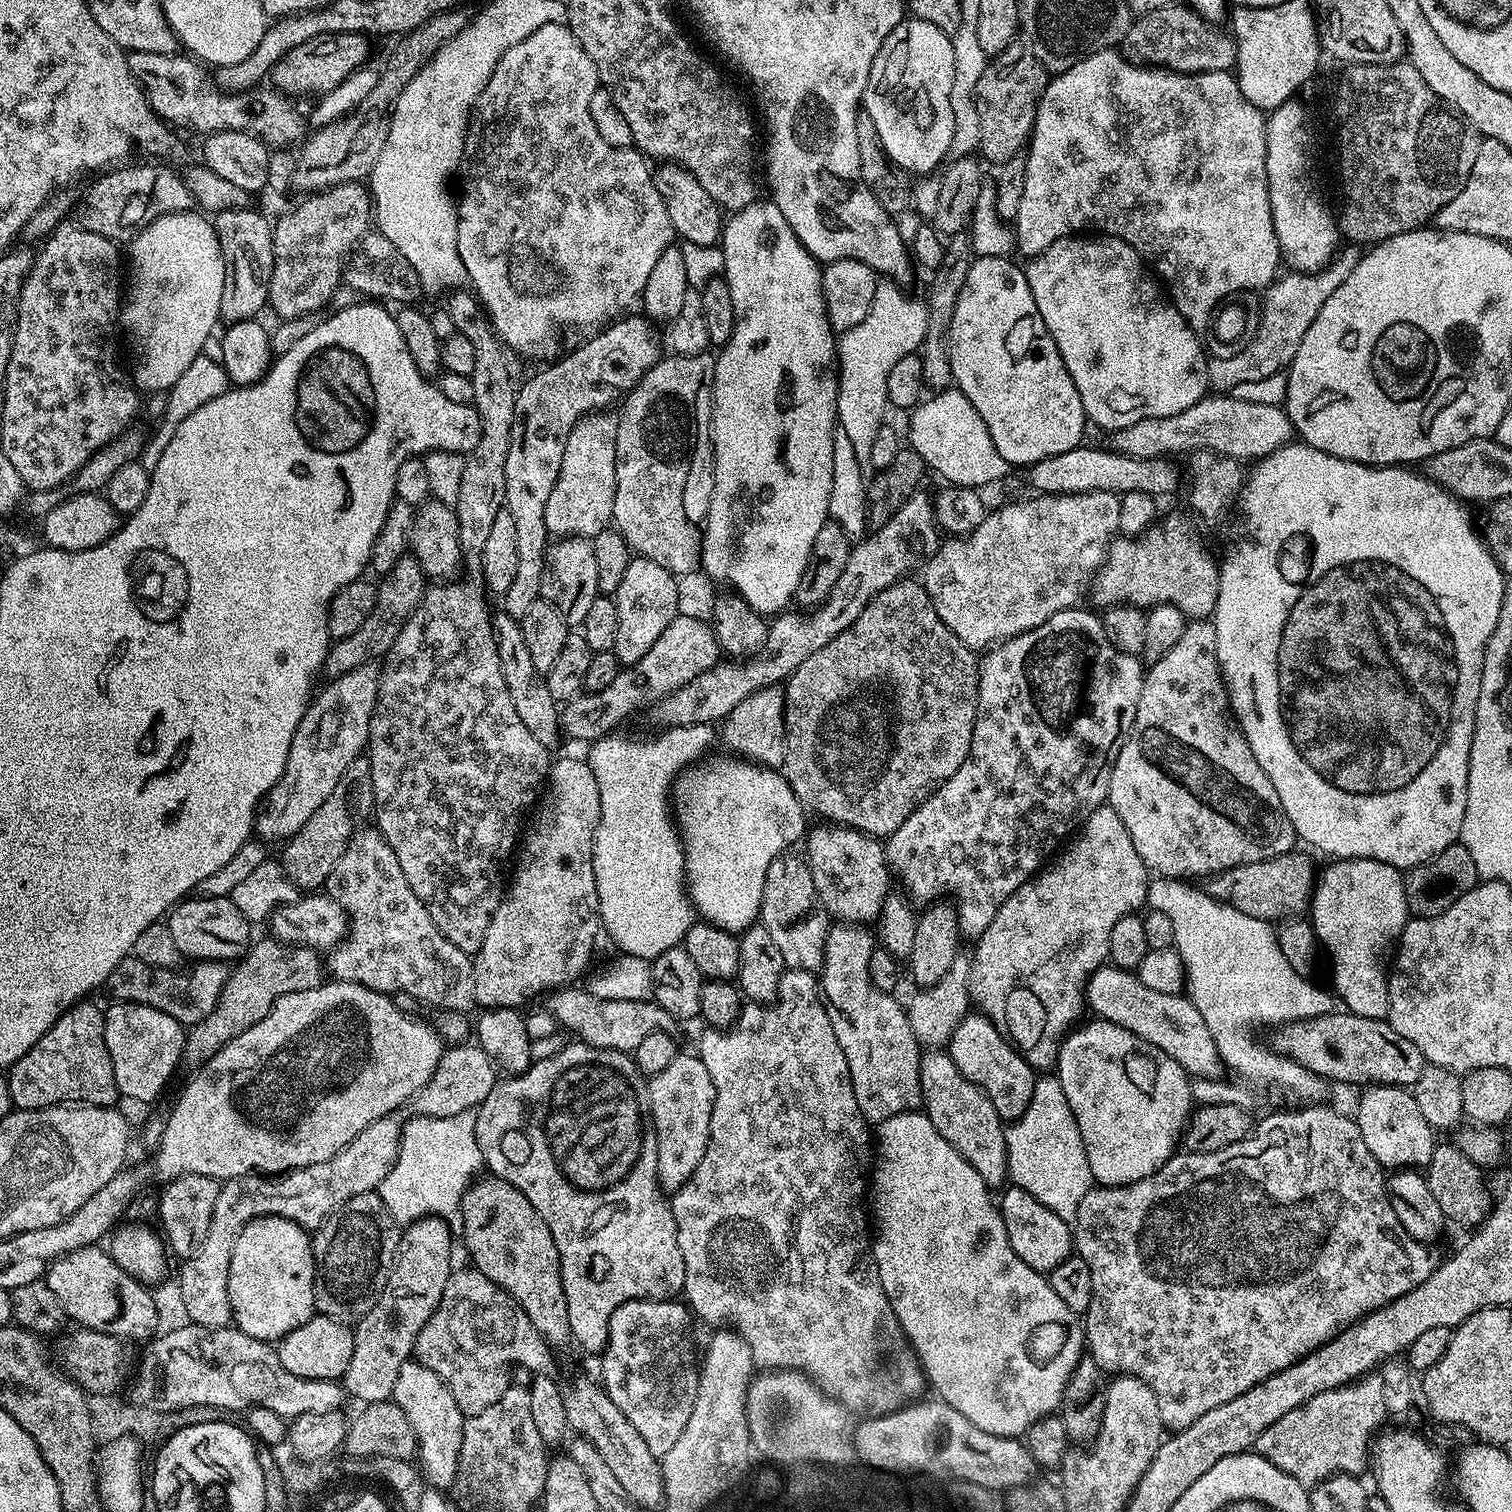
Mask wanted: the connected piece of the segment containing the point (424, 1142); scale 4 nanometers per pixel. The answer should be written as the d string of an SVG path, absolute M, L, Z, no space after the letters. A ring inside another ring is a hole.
M475 1111L454 1114L450 1118L412 1116L405 1119L398 1156L386 1178L382 1178L378 1191L382 1202L401 1226L424 1216L439 1216L452 1222L459 1217L464 1192L481 1168Z

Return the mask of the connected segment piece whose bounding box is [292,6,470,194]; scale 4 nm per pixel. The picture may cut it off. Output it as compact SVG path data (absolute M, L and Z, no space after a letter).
M467 7L451 8L445 12L429 15L427 22L412 32L405 32L392 48L384 69L380 72L380 81L364 96L364 101L353 112L324 124L316 133L309 135L299 145L295 153L296 166L292 188L300 194L315 194L328 188L336 188L339 184L355 184L369 179L378 162L378 154L382 154L382 146L386 146L386 134L390 134L392 111L398 102L402 90L414 74L427 62L434 53L450 38L454 38L470 19Z

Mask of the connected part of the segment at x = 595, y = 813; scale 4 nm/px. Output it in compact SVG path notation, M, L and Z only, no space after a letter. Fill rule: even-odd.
M576 756L553 759L546 777L546 787L531 817L532 825L530 820L522 836L522 847L515 861L516 873L513 876L511 873L504 898L490 918L490 930L486 930L486 938L482 938L482 950L474 953L474 994L481 1009L519 1009L520 1004L539 992L547 994L579 981L576 979L584 972L592 943L596 935L602 932L592 865L592 843L599 817L598 782L594 782L594 770L590 770L587 759L580 757L579 760Z

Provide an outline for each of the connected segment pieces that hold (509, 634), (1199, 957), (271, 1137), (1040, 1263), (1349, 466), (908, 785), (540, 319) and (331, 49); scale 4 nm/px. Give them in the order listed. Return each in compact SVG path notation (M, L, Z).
M503 612L493 615L493 632L498 646L499 662L502 664L502 676L506 678L506 686L510 690L510 702L514 702L514 710L518 710L518 718L522 718L522 726L542 742L546 749L555 749L554 746L562 740L562 725L560 723L561 709L558 701L550 694L548 681L537 670L531 661L530 650L526 647L522 637L519 621Z
M1156 878L1148 885L1148 899L1146 901L1149 909L1166 914L1170 918L1170 922L1174 922L1174 947L1180 953L1181 960L1184 963L1184 969L1187 972L1186 995L1189 1000L1194 1002L1194 1006L1198 1006L1198 1014L1202 1014L1202 1018L1206 1018L1206 1026L1210 1026L1210 1034L1214 1034L1214 1042L1218 1046L1218 1054L1221 1061L1225 1065L1228 1064L1249 1084L1252 1088L1281 1088L1284 1092L1293 1092L1296 1096L1301 1096L1301 1101L1312 1102L1316 1095L1326 1087L1325 1081L1315 1073L1295 1064L1290 1058L1281 1056L1279 1051L1267 1048L1264 1044L1256 1041L1256 1036L1252 1031L1260 1028L1263 1024L1280 1024L1279 1026L1287 1026L1295 1024L1298 1020L1313 1020L1319 1016L1329 1016L1331 1012L1337 1011L1338 1000L1335 995L1327 987L1319 988L1307 976L1298 974L1298 970L1294 970L1294 966L1290 966L1290 962L1286 962L1286 954L1282 954L1282 946L1278 946L1278 938L1276 937L1275 927L1269 921L1259 920L1258 918L1250 918L1250 914L1242 914L1242 910L1234 910L1234 906L1218 902L1214 897L1209 896L1203 887L1191 888L1191 883L1185 882L1180 878Z
M329 979L321 982L314 990L298 990L298 994L286 994L278 998L278 1002L274 1002L270 1014L266 1014L262 1022L254 1022L250 1030L226 1042L226 1046L222 1046L222 1050L218 1050L214 1058L205 1062L193 1075L197 1076L181 1090L172 1113L164 1120L164 1130L155 1149L157 1178L160 1182L167 1182L186 1174L202 1174L206 1178L223 1182L253 1174L287 1174L298 1168L314 1166L314 1162L326 1162L334 1158L334 1154L350 1146L350 1142L354 1142L354 1138L358 1138L358 1134L362 1134L362 1130L366 1130L370 1122L378 1122L378 1118L386 1114L401 1111L413 1096L420 1093L422 1086L430 1082L434 1070L440 1065L442 1054L446 1051L446 1044L431 1023L423 1024L418 1019L398 1010L391 995L345 980Z
M1015 1186L1003 1189L1004 1197L999 1197L998 1207L1002 1214L1002 1222L1006 1226L1006 1234L1014 1254L1026 1262L1036 1272L1050 1273L1058 1262L1062 1262L1074 1252L1074 1228L1067 1220L1063 1220L1054 1210L1046 1210L1034 1194Z
M1293 442L1293 443L1290 443L1290 444L1288 444L1288 445L1286 445L1286 447L1284 447L1284 448L1279 448L1279 449L1278 449L1278 450L1274 450L1274 451L1273 451L1273 452L1272 452L1272 453L1270 453L1270 454L1269 454L1269 455L1268 455L1268 456L1265 456L1265 457L1263 457L1263 458L1261 458L1261 459L1259 459L1259 460L1257 460L1257 461L1255 461L1255 464L1254 464L1254 467L1253 467L1253 468L1256 468L1256 469L1254 469L1254 470L1253 470L1253 472L1252 472L1252 469L1251 469L1251 471L1249 471L1249 472L1248 472L1248 473L1247 473L1247 476L1246 476L1246 479L1245 479L1245 482L1244 482L1244 488L1243 488L1243 490L1242 490L1242 491L1241 491L1241 492L1240 492L1240 499L1239 499L1239 501L1238 501L1238 509L1239 509L1239 508L1240 508L1240 513L1238 513L1238 514L1237 514L1237 516L1236 516L1236 521L1234 521L1234 522L1233 522L1233 524L1232 524L1232 525L1230 525L1230 526L1229 526L1229 528L1228 528L1228 540L1229 540L1229 544L1228 544L1228 545L1226 545L1226 546L1225 546L1225 548L1224 548L1224 560L1223 560L1223 556L1222 556L1222 559L1221 559L1221 560L1220 560L1220 561L1219 561L1219 565L1220 565L1220 589L1219 589L1219 590L1218 590L1218 602L1217 602L1217 603L1216 603L1216 611L1215 611L1215 613L1214 613L1214 623L1215 623L1215 625L1216 625L1216 649L1217 649L1217 650L1218 650L1218 662L1219 662L1219 663L1220 663L1220 672L1221 672L1221 673L1222 673L1222 674L1223 674L1223 675L1224 675L1224 686L1225 686L1225 688L1227 688L1227 689L1228 689L1228 702L1229 702L1229 705L1230 705L1230 711L1231 711L1231 713L1232 713L1232 715L1233 715L1233 717L1234 717L1234 719L1235 719L1235 721L1236 721L1236 723L1237 723L1237 724L1239 724L1239 725L1240 725L1240 729L1242 729L1242 730L1243 730L1243 731L1244 731L1244 737L1245 737L1245 738L1246 738L1246 742L1250 742L1250 750L1254 750L1254 758L1258 758L1258 766L1262 766L1262 770L1263 770L1263 771L1264 771L1264 773L1265 773L1265 774L1266 774L1266 778L1270 778L1270 782L1274 782L1274 790L1275 790L1275 791L1276 791L1276 793L1277 793L1277 794L1278 794L1278 802L1282 802L1282 810L1286 810L1286 818L1290 818L1290 822L1291 822L1291 823L1292 823L1292 825L1293 825L1293 826L1294 826L1294 830L1295 830L1295 831L1296 831L1296 835L1297 835L1297 837L1299 837L1299 839L1300 839L1300 840L1301 840L1301 841L1303 841L1303 843L1304 843L1304 840L1305 840L1305 842L1306 842L1306 843L1308 843L1308 844L1313 844L1313 846L1314 846L1314 847L1316 847L1316 848L1317 848L1317 850L1318 850L1318 851L1320 851L1320 852L1325 852L1325 854L1326 854L1326 855L1328 855L1328 858L1339 858L1339 859L1342 859L1342 860L1357 860L1357 859L1358 859L1358 858L1366 858L1366 859L1367 859L1367 860L1377 860L1377 861L1378 861L1378 862L1386 862L1386 863L1387 863L1387 864L1389 864L1389 865L1390 865L1390 866L1394 866L1394 867L1395 867L1395 868L1398 868L1398 869L1401 869L1401 870L1407 870L1407 869L1410 869L1410 868L1417 868L1417 867L1418 867L1418 866L1419 866L1419 865L1420 865L1420 864L1421 864L1421 863L1422 863L1422 862L1426 862L1426 861L1427 861L1427 860L1429 860L1429 859L1430 859L1430 858L1434 858L1434 857L1435 857L1435 856L1437 856L1437 855L1438 855L1438 854L1442 854L1442 850L1446 850L1446 849L1447 849L1447 848L1449 848L1449 847L1450 847L1450 846L1451 846L1451 844L1454 844L1454 843L1457 843L1457 841L1459 841L1459 839L1460 839L1460 831L1461 831L1461 830L1462 830L1462 818L1463 818L1463 817L1464 817L1464 815L1465 815L1465 814L1466 814L1466 786L1467 786L1467 785L1468 785L1468 763L1469 763L1469 762L1470 762L1470 746L1471 746L1471 745L1472 745L1472 735L1473 735L1473 734L1474 734L1474 714L1475 714L1475 713L1476 713L1476 707L1477 707L1477 706L1478 706L1478 694L1479 694L1479 693L1480 693L1480 683L1481 683L1481 682L1482 682L1482 666L1483 666L1483 665L1484 665L1484 651L1485 651L1485 650L1486 650L1486 646L1487 646L1487 645L1488 645L1488 643L1489 643L1489 642L1490 642L1490 638L1491 638L1491 637L1492 637L1492 635L1493 635L1493 634L1494 634L1494 630L1495 630L1495 629L1496 629L1496 627L1497 627L1497 626L1498 626L1498 618L1499 618L1499 617L1500 617L1500 615L1501 615L1501 614L1502 614L1502 600L1503 600L1503 598L1504 598L1504 585L1505 585L1505 583L1506 583L1506 574L1505 574L1505 572L1503 572L1503 571L1502 571L1502 569L1500 569L1500 567L1499 567L1499 566L1498 566L1498 562L1497 562L1497 561L1496 561L1496 560L1495 560L1495 558L1494 558L1494 557L1492 557L1492 551L1490 551L1490 549L1488 549L1488 546L1487 546L1487 543L1485 543L1485 541L1484 541L1484 540L1483 540L1483 539L1482 539L1482 536L1481 536L1481 533L1480 533L1480 532L1479 532L1479 531L1478 531L1478 528L1477 528L1477 525L1476 525L1476 528L1475 528L1475 526L1474 526L1474 525L1472 525L1472 516L1471 516L1471 514L1470 514L1470 513L1468 513L1468 508L1469 508L1469 505L1468 505L1468 504L1467 504L1467 503L1465 503L1465 501L1462 501L1462 500L1459 500L1459 499L1458 499L1458 497L1457 497L1457 496L1455 496L1455 495L1454 495L1454 494L1450 494L1450 493L1449 493L1449 492L1448 492L1448 491L1447 491L1447 490L1446 490L1446 489L1445 489L1445 488L1443 488L1443 487L1442 487L1442 486L1438 486L1438 485L1437 485L1437 484L1435 484L1435 482L1433 482L1433 480L1432 480L1432 479L1431 479L1431 478L1429 478L1429 477L1428 477L1428 476L1427 476L1427 475L1426 475L1426 474L1421 474L1421 473L1420 473L1420 472L1419 472L1419 471L1417 471L1417 472L1418 472L1418 473L1416 473L1416 472L1412 472L1412 471L1416 471L1416 470L1413 470L1413 469L1412 469L1412 468L1411 468L1411 467L1408 467L1408 466L1373 466L1373 465L1371 465L1371 464L1359 464L1359 463L1358 463L1358 462L1354 462L1354 461L1353 461L1353 460L1347 460L1347 459L1346 459L1346 458L1338 458L1338 457L1337 457L1337 456L1331 456L1331 455L1330 455L1330 454L1326 454L1326 453L1325 453L1325 452L1323 452L1323 451L1322 451L1322 450L1314 450L1314 449L1313 449L1313 448L1311 448L1311 447L1310 447L1310 445L1308 445L1308 444L1306 444L1306 443L1303 443L1303 442Z
M912 578L900 580L897 584L886 586L886 590L874 597L868 603L866 610L862 610L862 614L858 614L858 618L846 630L842 630L842 634L838 634L838 638L834 638L830 642L826 642L826 646L822 646L822 650L814 650L814 654L810 654L810 658L806 658L806 662L802 662L802 666L798 666L798 670L794 670L794 674L789 676L784 689L784 763L782 765L782 774L786 778L786 782L790 786L790 790L794 790L794 794L800 799L801 804L809 813L817 812L820 816L825 816L825 821L835 822L837 825L845 828L857 828L860 832L865 832L868 836L877 838L887 838L892 836L894 830L898 828L906 820L912 809L916 807L925 790L931 789L933 786L942 784L951 778L954 770L958 770L958 766L963 760L968 759L968 751L972 745L972 727L976 721L976 699L978 698L978 656L973 649L968 648L957 636L951 632L942 622L942 618L938 618L938 614L934 610L932 600L928 597L923 583L912 581Z
M567 23L551 24L542 26L542 30L534 30L530 38L518 42L518 46L510 46L510 50L502 54L498 66L494 66L494 74L490 74L490 82L486 82L486 90L482 90L470 113L464 141L462 175L459 177L460 192L458 188L456 200L458 258L462 258L462 266L466 266L471 291L487 312L492 328L505 349L513 353L516 351L520 356L551 357L551 352L560 344L560 331L563 328L596 330L623 317L631 309L628 307L643 297L646 278L650 278L662 250L669 248L674 240L670 214L666 214L666 202L662 202L662 194L658 194L653 169L648 169L649 161L635 147L610 146L610 142L605 142L598 135L598 130L590 119L590 98L594 98L601 86L600 75L594 62L590 62L590 54L582 50L582 42L574 38Z
M329 32L286 54L272 68L271 83L284 95L293 98L300 96L320 96L332 92L355 68L360 68L368 60L367 35L358 32Z

